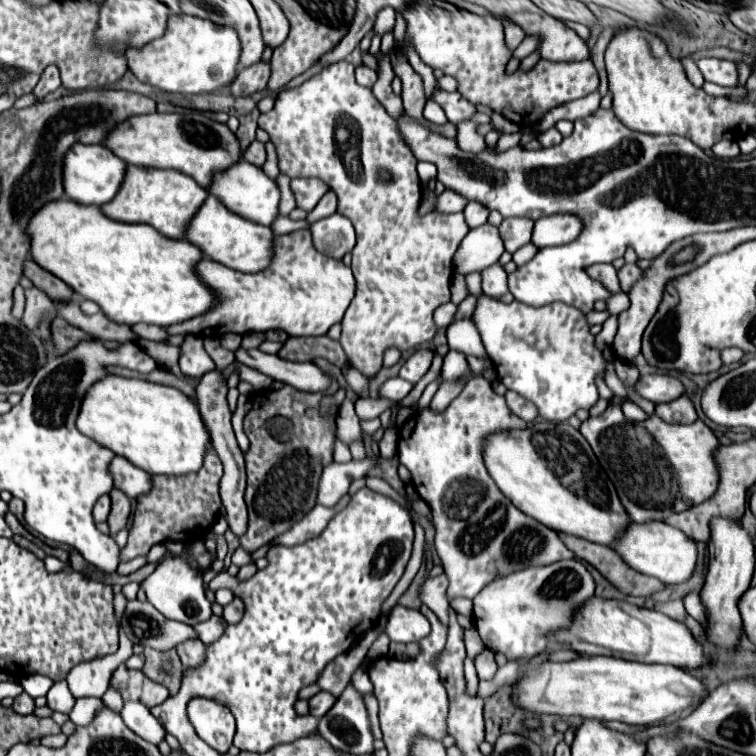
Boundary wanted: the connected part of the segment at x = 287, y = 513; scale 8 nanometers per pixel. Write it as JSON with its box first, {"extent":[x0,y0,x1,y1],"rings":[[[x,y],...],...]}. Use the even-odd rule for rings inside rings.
{"extent":[240,384,336,552],"rings":[[[288,384],[280,390],[254,390],[248,400],[252,408],[244,416],[244,432],[250,440],[248,452],[244,452],[246,462],[246,506],[250,514],[248,532],[240,538],[240,546],[248,552],[258,550],[260,546],[272,542],[276,536],[290,530],[296,522],[300,522],[314,506],[316,506],[316,492],[318,492],[318,478],[324,466],[332,462],[334,440],[336,440],[336,422],[334,410],[332,416],[320,414],[320,402],[326,392],[300,392]]]}

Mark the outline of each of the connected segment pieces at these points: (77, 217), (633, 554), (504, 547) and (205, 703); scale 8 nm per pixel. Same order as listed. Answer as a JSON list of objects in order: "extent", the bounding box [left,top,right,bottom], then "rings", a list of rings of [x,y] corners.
[{"extent":[28,198,214,328],"rings":[[[64,198],[52,204],[44,204],[44,208],[32,216],[32,224],[28,224],[28,236],[32,238],[32,260],[36,260],[36,264],[54,276],[60,276],[82,298],[96,302],[100,310],[116,324],[132,326],[146,322],[166,328],[204,314],[214,306],[214,292],[198,280],[194,270],[202,258],[202,252],[186,240],[168,240],[152,226],[114,222],[96,206],[82,206]]]},{"extent":[610,520,696,584],"rings":[[[652,520],[652,522],[644,522],[644,524],[628,524],[628,528],[624,528],[624,536],[620,536],[620,540],[616,540],[616,544],[610,544],[612,550],[616,550],[620,554],[620,558],[634,568],[640,574],[646,576],[654,576],[658,580],[662,580],[664,584],[676,584],[676,582],[684,582],[690,578],[694,566],[696,566],[696,544],[694,540],[690,540],[688,536],[684,536],[684,532],[680,532],[678,528],[672,528],[670,524],[664,524],[662,520]]]},{"extent":[398,376,574,598],"rings":[[[478,376],[466,384],[462,394],[454,398],[446,410],[442,412],[434,412],[432,408],[416,410],[398,432],[400,464],[404,464],[412,472],[412,484],[416,492],[432,510],[432,522],[436,528],[434,548],[450,580],[448,598],[454,598],[454,596],[474,598],[488,582],[492,582],[498,576],[506,576],[510,572],[516,572],[528,566],[552,564],[564,558],[574,558],[574,554],[564,546],[564,542],[556,536],[556,532],[540,524],[538,520],[526,516],[524,512],[520,512],[496,488],[494,480],[484,468],[484,460],[482,460],[484,436],[500,432],[500,430],[524,428],[524,426],[526,422],[518,418],[516,414],[512,414],[512,410],[506,406],[504,396],[496,394],[492,390],[492,384]]]},{"extent":[188,698,236,754],"rings":[[[192,698],[188,702],[188,720],[192,722],[196,734],[220,754],[226,754],[232,746],[232,738],[236,732],[234,716],[216,700]]]}]

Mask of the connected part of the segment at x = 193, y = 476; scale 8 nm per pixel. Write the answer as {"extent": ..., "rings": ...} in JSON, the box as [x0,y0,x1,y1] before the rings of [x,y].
{"extent":[120,448,222,560],"rings":[[[208,448],[208,456],[204,456],[200,472],[190,472],[188,476],[152,476],[150,492],[138,496],[128,544],[120,552],[120,558],[132,560],[138,556],[146,556],[154,544],[162,544],[168,540],[174,542],[202,540],[210,532],[216,518],[220,516],[222,506],[218,494],[220,478],[222,478],[222,464],[212,448]]]}

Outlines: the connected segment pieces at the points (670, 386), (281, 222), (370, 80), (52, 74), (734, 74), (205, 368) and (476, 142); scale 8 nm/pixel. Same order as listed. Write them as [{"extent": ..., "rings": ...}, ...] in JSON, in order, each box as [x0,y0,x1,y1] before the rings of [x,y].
[{"extent":[636,374,684,404],"rings":[[[666,374],[642,376],[640,382],[636,384],[636,390],[640,392],[640,396],[644,396],[646,400],[650,400],[654,404],[676,400],[676,398],[680,398],[680,394],[684,396],[682,382],[678,378],[666,376]]]},{"extent":[270,216,308,236],"rings":[[[278,216],[276,218],[276,224],[272,224],[270,228],[272,228],[272,232],[276,232],[276,236],[282,236],[282,234],[290,234],[290,232],[294,232],[294,230],[300,230],[300,228],[306,228],[308,224],[306,222],[294,222],[294,220],[290,220],[288,216]]]},{"extent":[356,64,378,88],"rings":[[[364,64],[362,66],[356,66],[356,82],[358,84],[362,84],[366,88],[372,88],[376,80],[378,80],[378,74],[372,68],[368,68]]]},{"extent":[32,66,60,102],"rings":[[[48,66],[40,78],[40,82],[36,84],[36,88],[32,90],[32,94],[36,96],[36,102],[42,102],[50,92],[54,92],[60,86],[60,74],[56,66]]]},{"extent":[696,58,738,88],"rings":[[[700,58],[696,60],[696,66],[700,68],[700,72],[708,82],[714,82],[718,86],[728,86],[728,88],[738,86],[738,70],[736,64],[730,60]]]},{"extent":[180,336,214,378],"rings":[[[184,336],[180,344],[180,370],[190,378],[200,378],[214,370],[212,358],[206,354],[200,336]]]},{"extent":[456,112,486,152],"rings":[[[480,112],[472,120],[458,124],[458,138],[456,140],[464,152],[484,152],[486,150],[484,138],[476,132],[478,124],[480,124]]]}]

